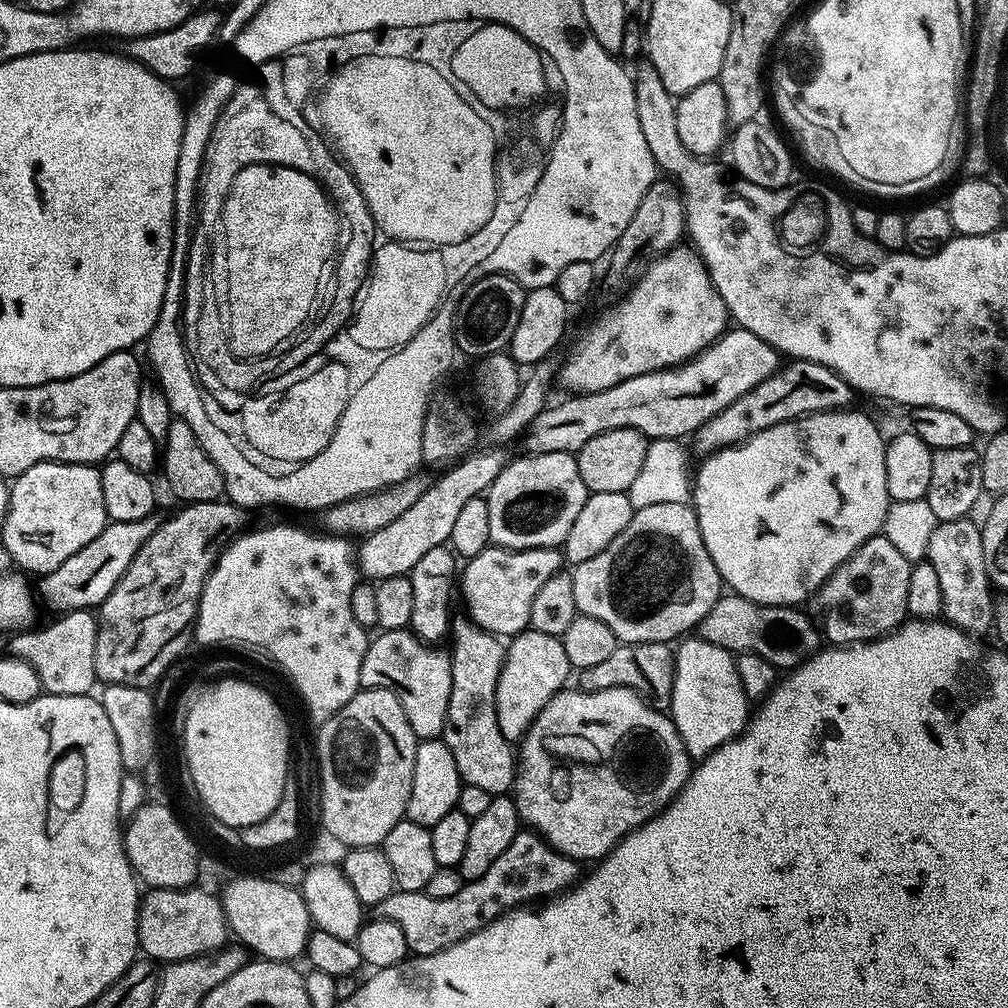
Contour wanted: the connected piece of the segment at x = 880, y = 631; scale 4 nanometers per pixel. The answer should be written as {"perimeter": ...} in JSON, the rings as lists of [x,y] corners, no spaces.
{"perimeter":[[[881,534],[871,536],[811,597],[810,615],[825,641],[851,646],[879,640],[896,631],[908,616],[906,590],[910,590],[912,564]]]}

